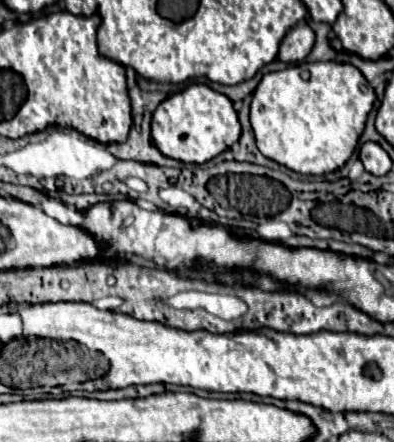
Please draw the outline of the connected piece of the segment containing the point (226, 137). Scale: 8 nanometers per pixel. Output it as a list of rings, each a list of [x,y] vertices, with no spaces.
[[[201,83],[189,85],[185,91],[175,93],[163,103],[159,103],[151,121],[151,137],[155,147],[165,157],[183,163],[205,163],[213,159],[215,155],[237,143],[239,135],[241,125],[237,119],[237,111],[233,109],[233,103],[225,95]]]

